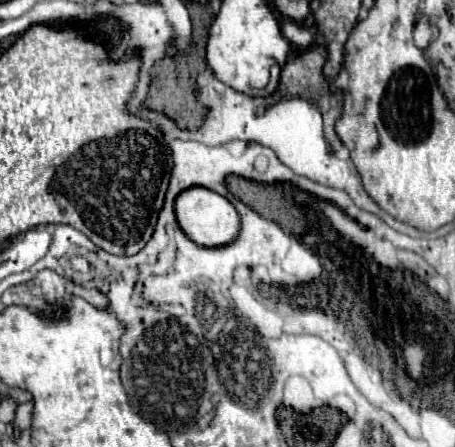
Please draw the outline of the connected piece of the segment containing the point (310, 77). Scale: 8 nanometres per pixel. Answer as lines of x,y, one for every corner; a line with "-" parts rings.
318,45
314,49
306,49
294,61
288,61
284,65
284,69
282,69
278,91
280,91
282,99
286,99
286,97
304,97
304,99
308,99
308,101
312,101
314,105
320,107
320,111
324,113
324,135
326,135
328,143
332,145
332,151
336,151
336,149
342,147
342,141
334,131
334,123
336,123
336,119
340,117
340,111
342,111
342,101
340,101
340,95
330,91
328,81
326,81
326,77
322,73
326,57
328,57
328,49
324,45

